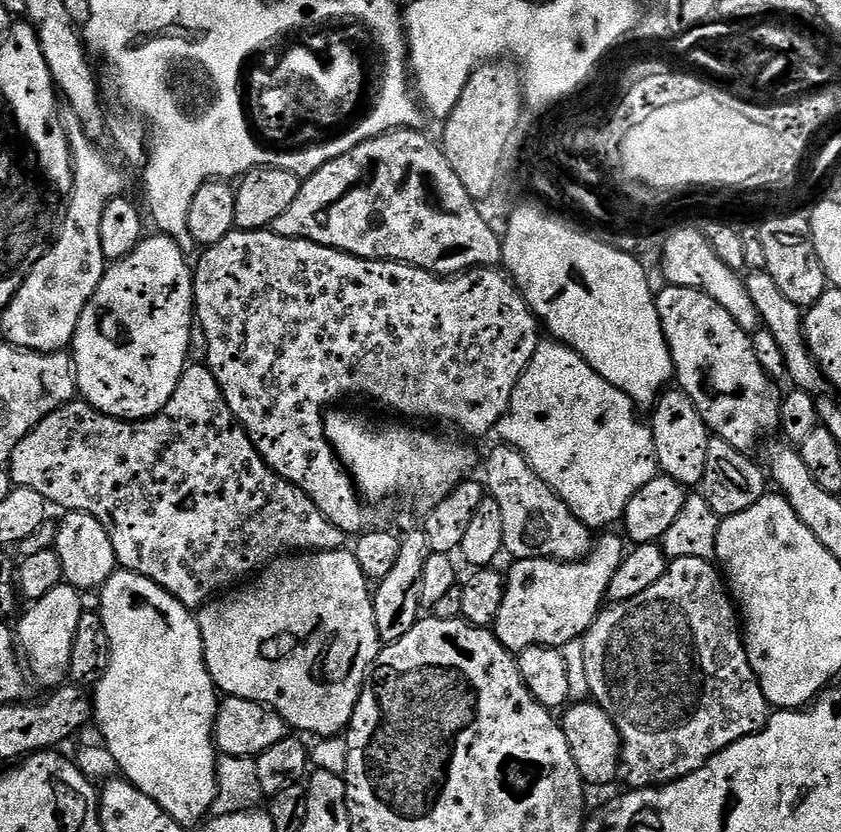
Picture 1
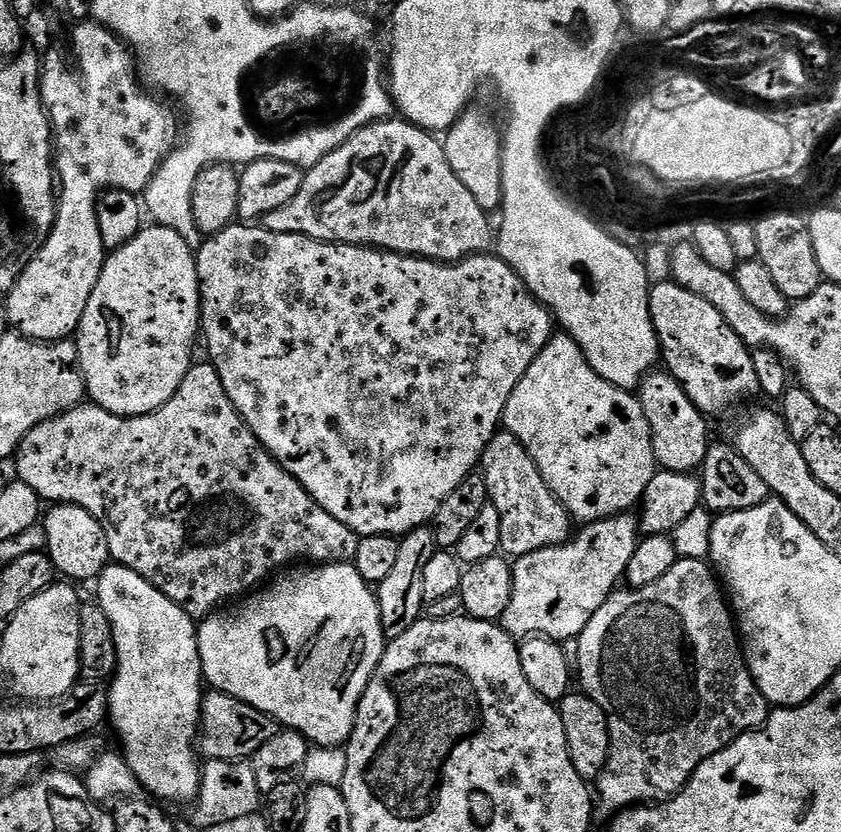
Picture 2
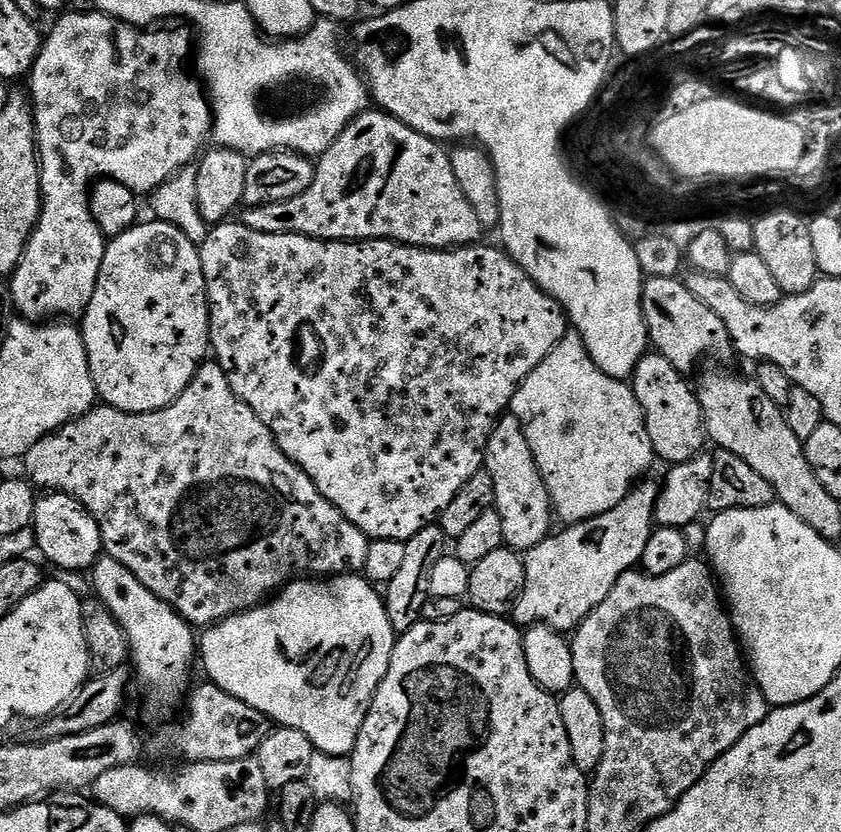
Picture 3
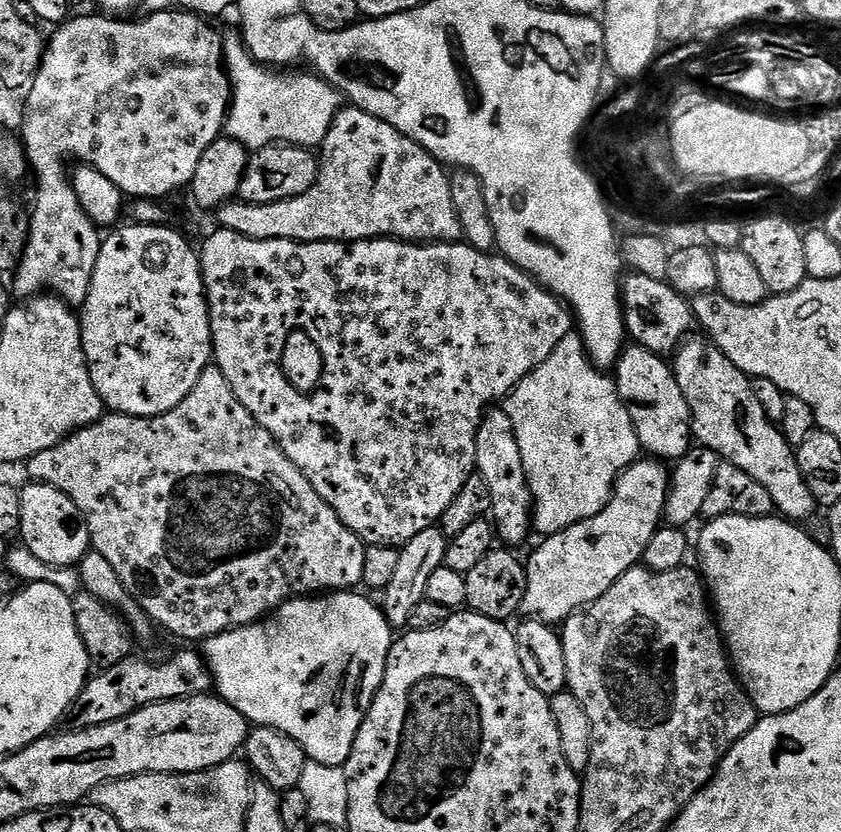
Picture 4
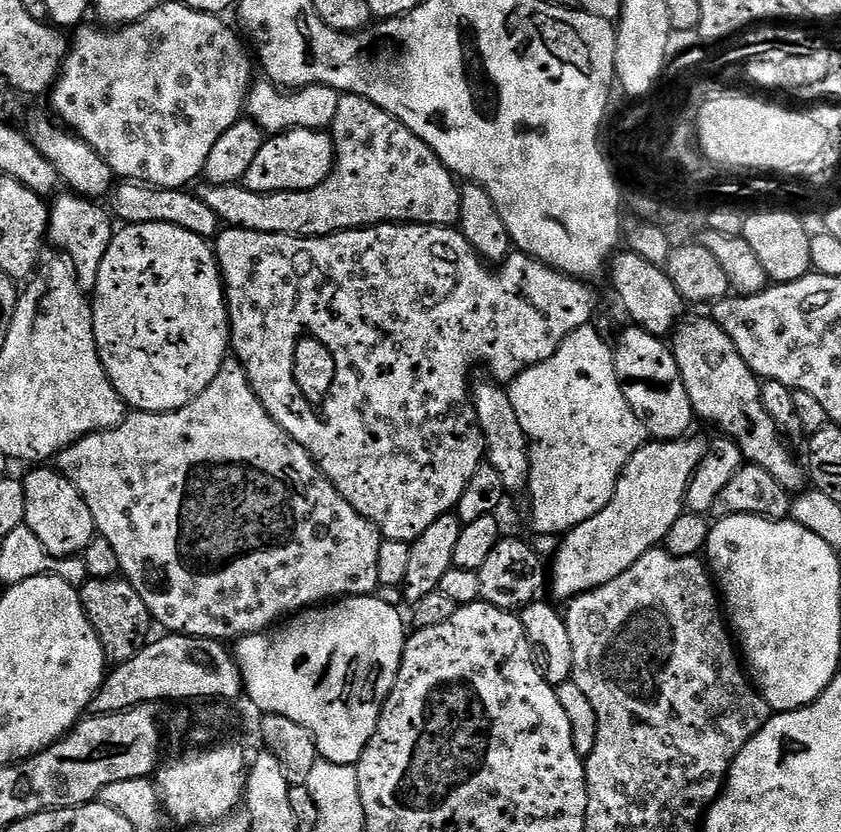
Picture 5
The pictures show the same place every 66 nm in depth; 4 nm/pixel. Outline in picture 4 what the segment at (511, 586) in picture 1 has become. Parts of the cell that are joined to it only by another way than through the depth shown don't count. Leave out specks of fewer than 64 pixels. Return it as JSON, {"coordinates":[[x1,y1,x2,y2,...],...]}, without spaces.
{"coordinates":[[640,458,620,473,616,488,612,491,612,500,594,518,586,518,561,532,554,532,543,537,544,540,527,557,528,590,524,599,523,615,537,618,542,622,567,621,568,617,593,604,622,574,637,567,644,559,646,546,666,520,668,493,672,491,672,477,667,463,656,458]]}

